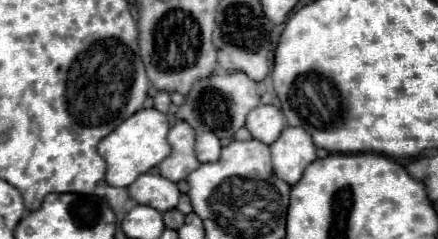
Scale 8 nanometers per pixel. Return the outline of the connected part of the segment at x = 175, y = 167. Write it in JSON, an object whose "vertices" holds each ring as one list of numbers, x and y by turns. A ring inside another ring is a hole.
{"vertices":[[178,121,170,129,168,141,172,145,172,153,158,165,162,177,170,181,180,181,186,179,190,171,200,167,194,153,194,139,196,139,196,131,186,121]]}

